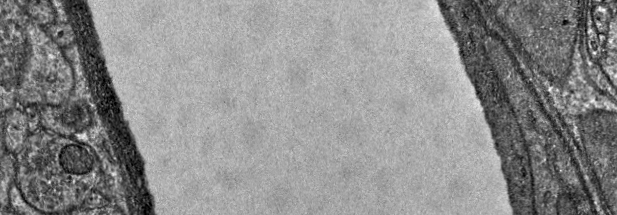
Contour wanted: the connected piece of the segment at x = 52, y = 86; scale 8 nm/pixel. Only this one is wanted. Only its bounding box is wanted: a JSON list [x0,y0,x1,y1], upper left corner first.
[16,20,74,107]

